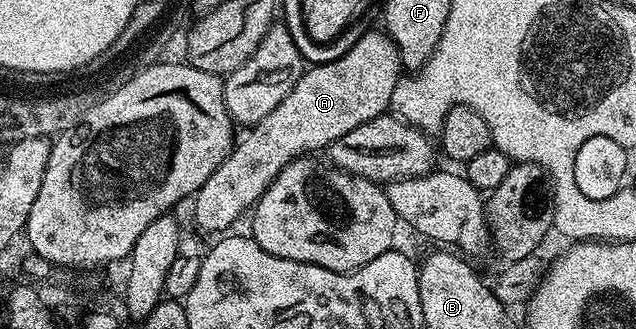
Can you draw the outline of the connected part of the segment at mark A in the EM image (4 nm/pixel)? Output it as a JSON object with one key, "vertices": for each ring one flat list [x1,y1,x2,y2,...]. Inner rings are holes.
{"vertices":[[371,28,369,32,357,40,353,44,352,49,342,58,338,58,335,61,324,61,321,63,314,63,309,66,303,72,302,78,296,83,296,87,292,87,292,91,288,91,288,95,284,95,284,99,280,99,280,103,276,103,276,107,272,107,272,111,268,111,268,115,264,115,264,119,260,119,256,124,249,126,245,130,246,138,239,140,231,149,230,154,224,159,224,163,220,163,220,167,216,167,216,171,212,171,212,175,208,175,208,179,198,189,197,193,192,198,192,204,194,204,194,221,203,229,206,233,218,233,214,235,222,235,227,232,226,229,229,225,234,225,238,221,238,216,242,212,253,210,257,205,258,200,264,195,264,191,270,184,276,179,276,175,280,175,280,171,290,161,293,161,295,157,305,157,307,155,317,154,317,149,325,150,336,139,340,139,340,135,348,135,348,131,352,131,352,127,360,127,364,123,368,123,372,119,383,116,390,109,390,100,392,99,392,91,396,91,400,78,404,73,404,66,401,61,401,55,398,52,398,47,389,34,383,31,381,28]]}

